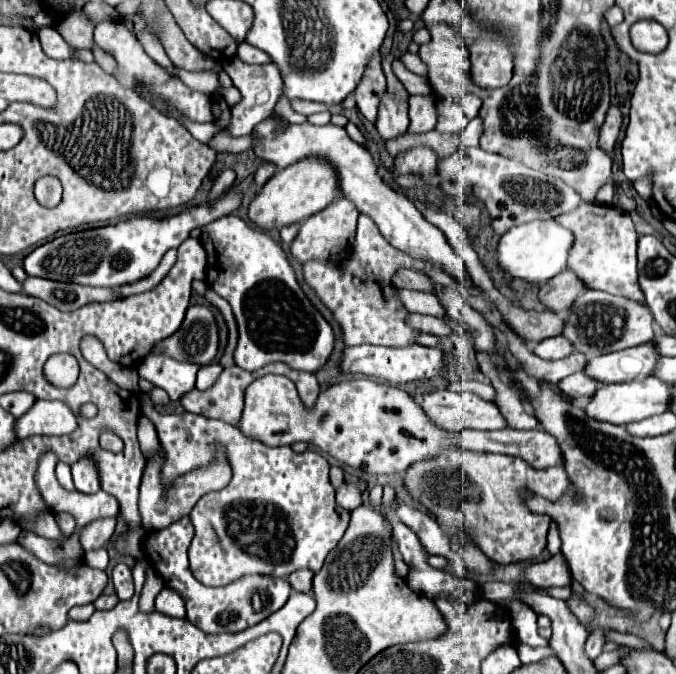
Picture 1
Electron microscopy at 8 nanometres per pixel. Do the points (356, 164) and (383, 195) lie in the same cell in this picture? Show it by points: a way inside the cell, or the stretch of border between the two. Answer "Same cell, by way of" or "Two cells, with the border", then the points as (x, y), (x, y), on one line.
Same cell, by way of (370, 179)

